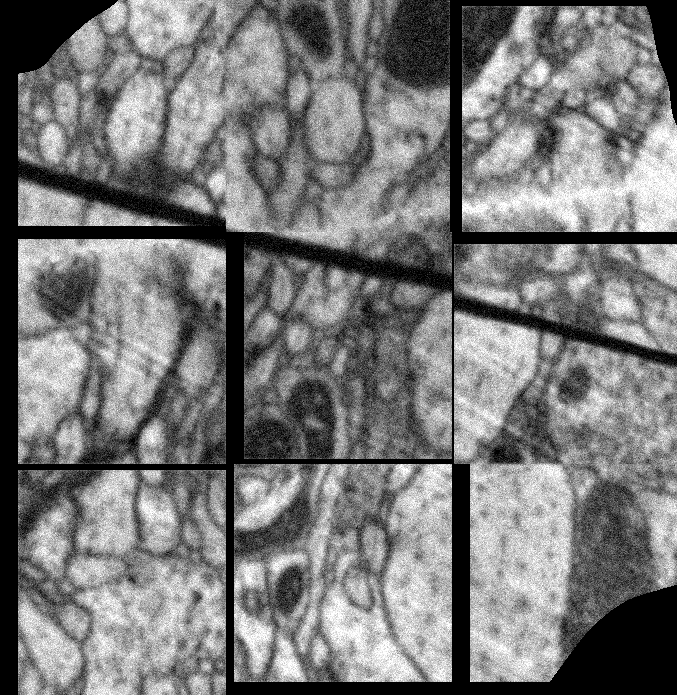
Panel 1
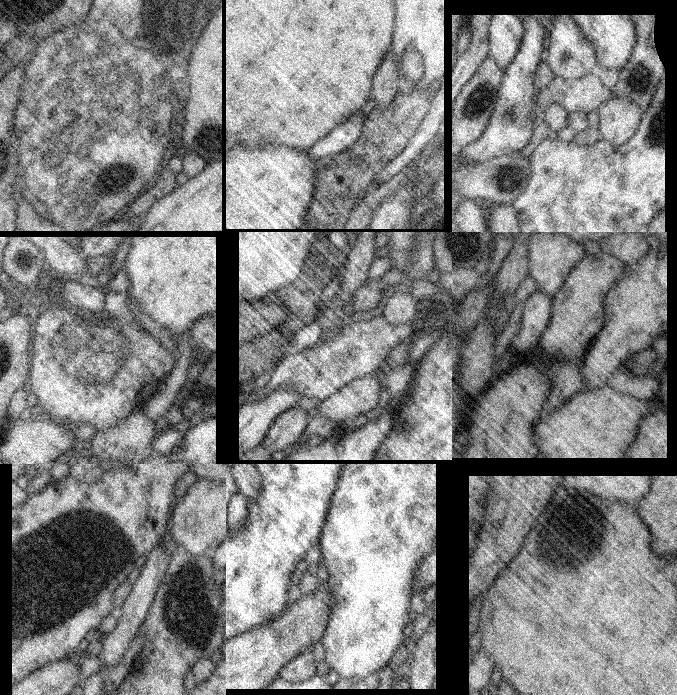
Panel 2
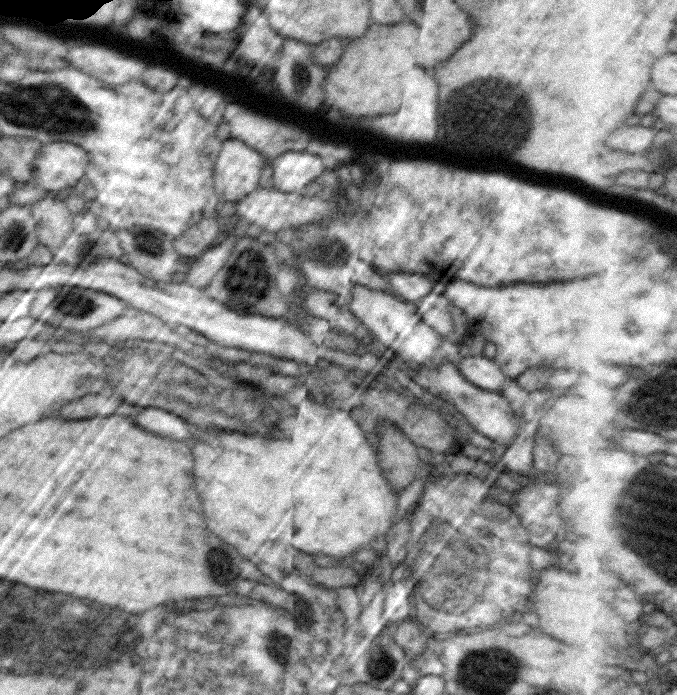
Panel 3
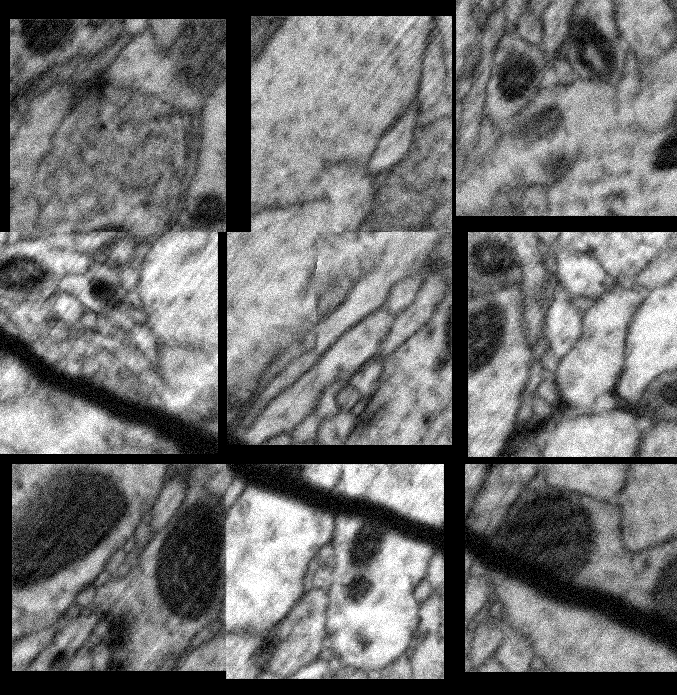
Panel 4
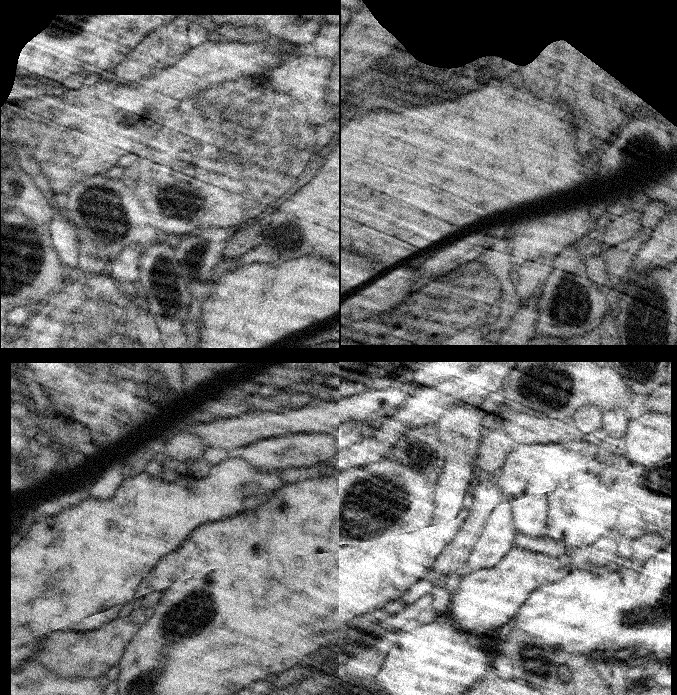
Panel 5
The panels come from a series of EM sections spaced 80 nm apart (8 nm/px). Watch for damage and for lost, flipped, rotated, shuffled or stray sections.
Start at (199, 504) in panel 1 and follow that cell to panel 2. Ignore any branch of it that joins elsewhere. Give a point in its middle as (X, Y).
(504, 231)

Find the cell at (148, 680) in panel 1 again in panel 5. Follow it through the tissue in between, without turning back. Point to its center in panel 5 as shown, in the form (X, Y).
(651, 439)

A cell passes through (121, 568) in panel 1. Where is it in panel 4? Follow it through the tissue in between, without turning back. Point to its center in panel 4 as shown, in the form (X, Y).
(668, 265)

